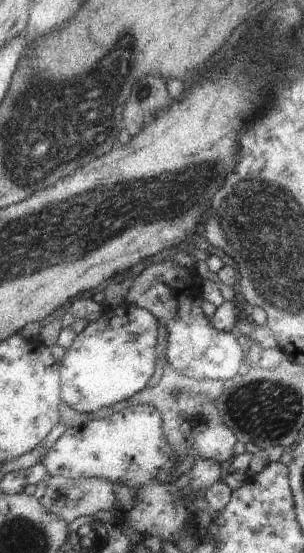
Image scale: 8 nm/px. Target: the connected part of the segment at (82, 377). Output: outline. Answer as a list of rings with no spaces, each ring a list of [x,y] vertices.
[[[123,303],[116,309],[105,310],[95,322],[89,322],[75,337],[73,344],[64,352],[58,363],[62,380],[62,400],[71,408],[87,414],[107,406],[115,406],[117,402],[123,400],[129,402],[130,398],[149,387],[149,380],[155,374],[157,340],[159,340],[157,317],[149,309]]]

